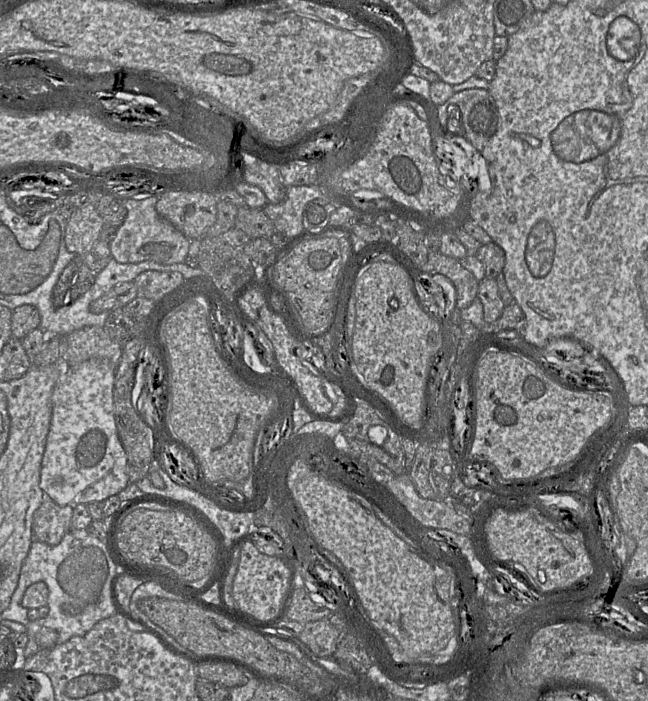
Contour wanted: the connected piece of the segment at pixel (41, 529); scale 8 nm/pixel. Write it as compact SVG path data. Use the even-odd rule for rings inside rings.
M46 497L33 517L34 539L57 545L72 528L73 505L60 506Z

